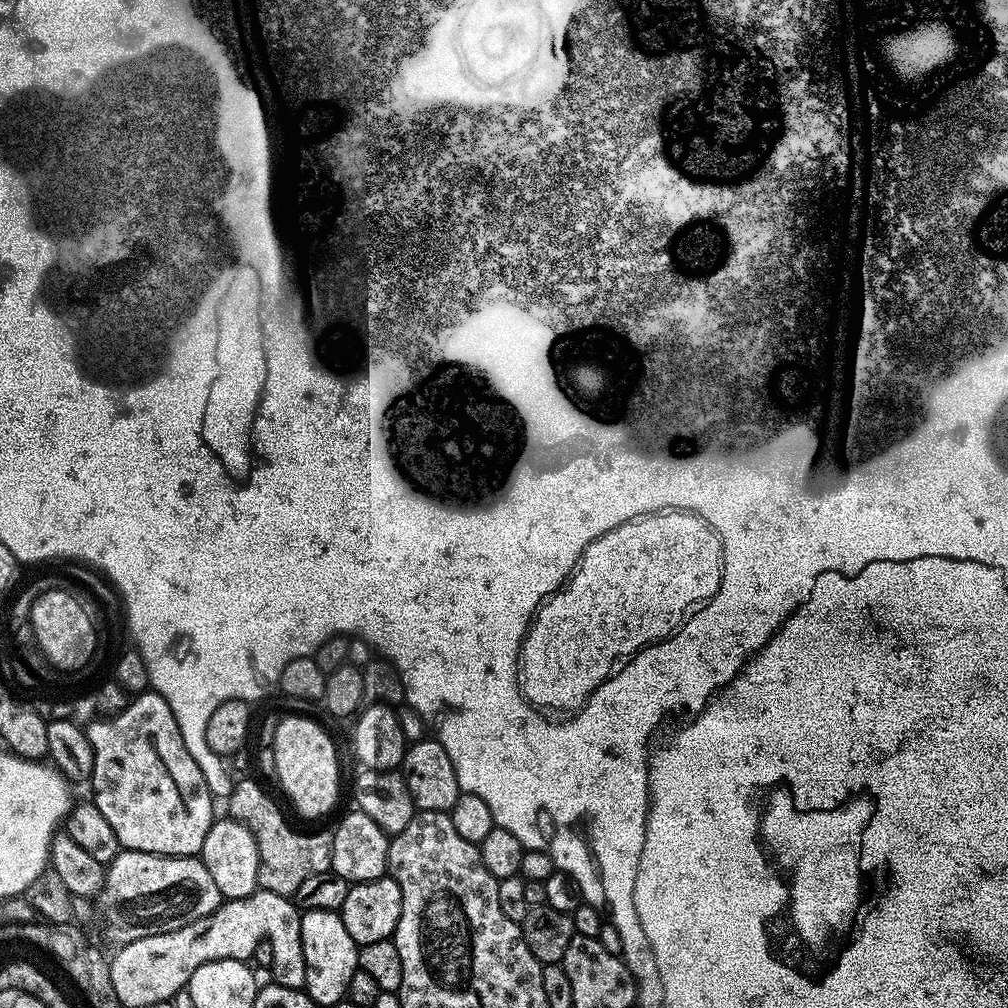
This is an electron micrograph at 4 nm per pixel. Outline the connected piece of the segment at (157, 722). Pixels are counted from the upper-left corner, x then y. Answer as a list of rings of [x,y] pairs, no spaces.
[[[145,690],[135,698],[129,699],[128,705],[122,711],[100,719],[104,720],[96,720],[86,728],[89,744],[93,748],[93,770],[90,777],[91,799],[98,806],[98,810],[102,810],[106,822],[110,822],[110,830],[114,830],[121,849],[130,852],[149,852],[159,856],[199,857],[202,842],[206,842],[206,834],[214,819],[214,813],[212,813],[214,798],[206,786],[206,778],[202,778],[202,770],[198,770],[198,762],[194,762],[194,758],[190,758],[190,750],[186,750],[186,742],[182,742],[182,730],[178,730],[178,718],[174,718],[174,710],[170,710],[170,706],[166,706],[166,698],[162,698],[154,691]]]

